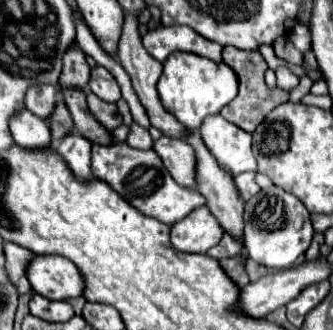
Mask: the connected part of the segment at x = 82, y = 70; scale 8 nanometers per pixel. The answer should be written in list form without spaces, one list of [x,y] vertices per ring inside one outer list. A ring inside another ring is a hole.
[[[74,44],[72,48],[68,48],[68,52],[64,56],[64,68],[62,68],[58,86],[84,90],[88,86],[88,80],[90,80],[90,68],[86,64],[84,52]]]

